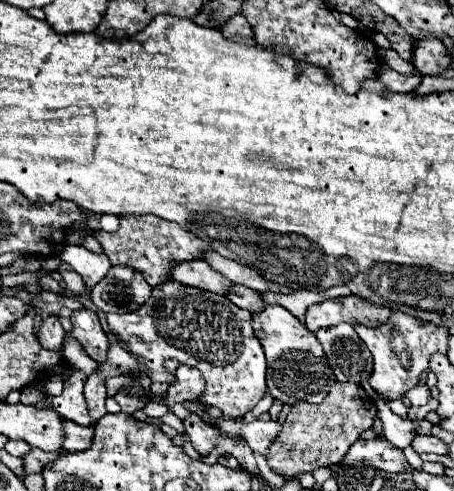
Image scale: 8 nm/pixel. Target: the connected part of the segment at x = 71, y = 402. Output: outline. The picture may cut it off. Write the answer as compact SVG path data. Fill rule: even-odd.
M73 371L73 375L65 381L65 389L61 395L51 397L45 393L43 383L29 383L29 387L37 387L43 391L41 401L37 401L39 407L53 407L57 413L61 413L65 419L89 427L91 425L91 417L87 413L87 403L83 397L83 381L87 379L85 373L81 371Z

